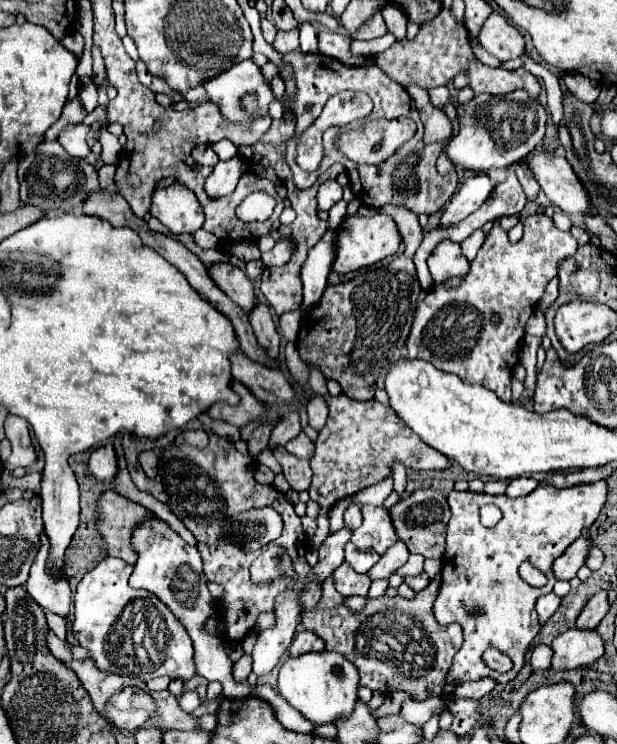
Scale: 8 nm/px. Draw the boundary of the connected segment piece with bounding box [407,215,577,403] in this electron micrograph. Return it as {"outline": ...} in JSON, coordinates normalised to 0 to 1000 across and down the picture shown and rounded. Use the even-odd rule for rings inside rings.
{"outline":[[[861,289],[861,292],[854,292],[854,294],[848,297],[848,302],[851,302],[851,313],[848,313],[844,324],[838,324],[841,329],[838,329],[838,327],[828,327],[825,319],[822,319],[822,313],[818,313],[809,302],[802,302],[802,305],[796,308],[789,324],[786,324],[783,332],[776,335],[773,345],[763,351],[763,364],[760,364],[757,375],[754,375],[754,380],[750,380],[747,386],[741,386],[741,388],[721,388],[721,386],[715,386],[715,383],[705,383],[705,386],[699,386],[699,391],[686,394],[686,397],[682,397],[682,407],[679,407],[679,413],[676,413],[676,421],[673,421],[673,431],[669,431],[663,456],[660,456],[663,483],[689,483],[689,485],[702,488],[708,496],[741,504],[741,507],[750,509],[754,515],[783,517],[783,520],[802,526],[806,534],[809,534],[815,542],[828,542],[828,504],[831,504],[835,491],[841,488],[841,466],[844,466],[844,458],[848,458],[848,450],[851,450],[851,448],[848,448],[848,440],[851,440],[854,429],[864,423],[864,418],[870,415],[870,407],[874,407],[874,402],[877,402],[877,397],[880,397],[880,391],[883,391],[883,383],[903,370],[903,353],[906,353],[909,348],[916,348],[916,345],[922,345],[922,343],[929,343],[929,340],[935,337],[935,324],[932,324],[922,313],[906,310],[906,308],[896,302],[893,292],[883,292],[883,289]],[[799,426],[806,426],[809,434],[799,434]]]}

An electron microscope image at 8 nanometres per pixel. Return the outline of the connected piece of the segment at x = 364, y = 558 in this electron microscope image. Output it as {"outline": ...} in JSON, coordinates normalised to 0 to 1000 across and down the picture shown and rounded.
{"outline":[[[572,730],[559,733],[559,754],[572,765],[579,765],[579,770],[595,770],[614,751],[618,746],[611,746],[608,741],[582,741],[579,735],[572,735]]]}

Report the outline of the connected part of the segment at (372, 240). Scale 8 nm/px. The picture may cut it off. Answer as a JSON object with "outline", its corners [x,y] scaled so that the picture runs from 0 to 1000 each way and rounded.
{"outline":[[[614,286],[605,292],[585,292],[585,289],[572,289],[572,292],[559,292],[559,297],[553,300],[553,305],[546,308],[546,345],[543,345],[543,362],[546,367],[566,367],[566,364],[579,364],[585,359],[605,356],[630,343],[637,343],[647,335],[650,327],[650,316],[643,308],[643,300],[637,297],[634,289]]]}

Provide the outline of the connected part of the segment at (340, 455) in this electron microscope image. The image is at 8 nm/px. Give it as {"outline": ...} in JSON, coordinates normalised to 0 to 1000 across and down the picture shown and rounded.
{"outline":[[[498,491],[501,496],[501,520],[511,531],[520,531],[533,544],[530,571],[517,579],[517,590],[511,593],[511,612],[504,617],[507,649],[501,655],[501,665],[507,673],[520,679],[520,690],[514,695],[514,714],[507,719],[507,730],[517,735],[530,719],[530,684],[540,681],[549,671],[562,665],[575,665],[585,657],[608,652],[611,647],[634,638],[637,617],[647,617],[656,628],[669,630],[721,630],[728,620],[721,612],[686,595],[653,566],[647,566],[643,555],[634,547],[618,544],[614,539],[572,539],[562,531],[533,534],[527,520],[527,507],[517,493]]]}

